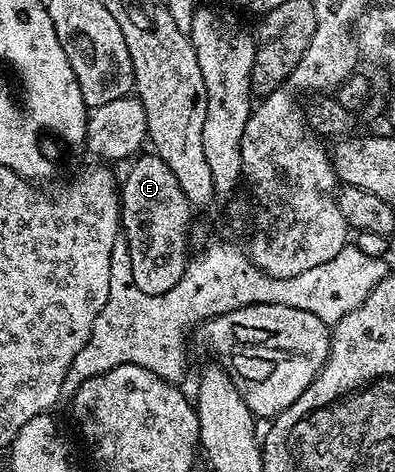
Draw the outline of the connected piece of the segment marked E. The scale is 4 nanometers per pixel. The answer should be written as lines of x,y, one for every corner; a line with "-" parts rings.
145,152
132,159
129,171
119,186
121,196
121,234
124,237
131,256
131,276
135,276
135,284
139,292
147,292
151,296
159,296
163,292
171,292
175,284
181,282
185,275
187,257
185,246
189,242
191,229
191,207
187,196
183,196
183,188
179,188
179,180
175,180
175,172
163,164
158,154

